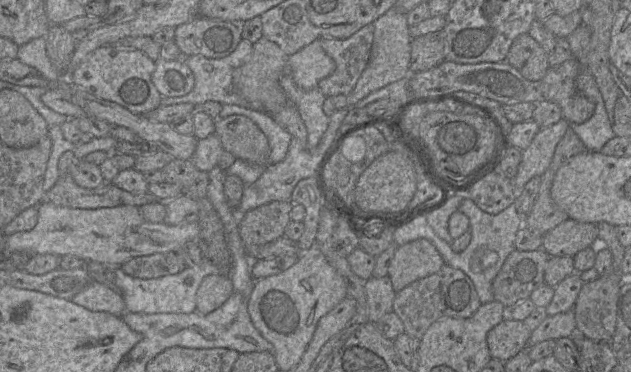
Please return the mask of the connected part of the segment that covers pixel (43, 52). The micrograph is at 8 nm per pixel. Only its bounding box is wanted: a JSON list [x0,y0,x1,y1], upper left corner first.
[17,37,60,83]

